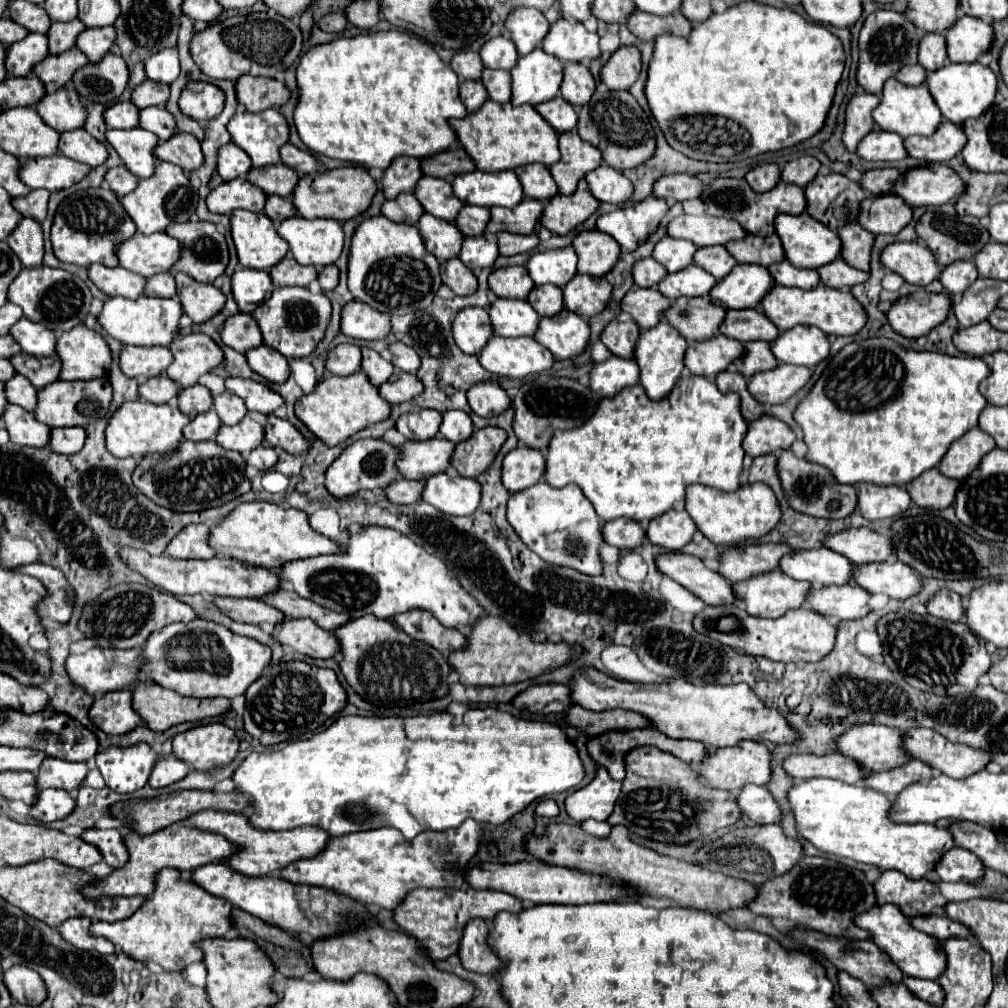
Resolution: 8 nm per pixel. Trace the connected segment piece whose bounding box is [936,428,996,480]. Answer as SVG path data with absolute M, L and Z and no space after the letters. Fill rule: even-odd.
M970 428L964 436L960 436L956 442L952 442L952 446L942 456L942 460L938 462L936 468L948 478L964 480L978 466L980 458L988 450L994 450L994 448L996 448L996 444L994 444L992 436L988 436L980 428Z

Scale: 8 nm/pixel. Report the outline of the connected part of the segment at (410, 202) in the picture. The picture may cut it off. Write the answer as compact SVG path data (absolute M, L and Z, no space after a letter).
M410 192L398 194L398 198L394 200L386 200L380 210L386 218L402 224L412 224L412 226L420 220L420 214L424 214L424 208L418 204L414 194Z

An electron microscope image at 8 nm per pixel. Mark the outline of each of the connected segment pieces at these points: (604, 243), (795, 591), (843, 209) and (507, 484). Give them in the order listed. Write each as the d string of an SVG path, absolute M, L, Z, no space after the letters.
M584 230L574 236L572 248L578 254L578 272L590 276L606 276L618 262L618 242L598 230Z
M778 568L732 584L736 600L744 604L750 616L758 618L778 618L792 608L800 608L808 588L808 582L796 582Z
M818 174L806 186L806 212L830 230L838 230L848 222L856 222L862 198L866 198L866 192L858 182L842 174Z
M528 446L510 450L502 460L502 484L510 492L524 490L544 476L544 456Z

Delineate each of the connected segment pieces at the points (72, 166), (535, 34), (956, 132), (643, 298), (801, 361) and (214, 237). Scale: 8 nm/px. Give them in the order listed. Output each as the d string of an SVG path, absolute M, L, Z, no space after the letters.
M54 154L22 162L18 174L28 188L46 188L50 192L58 192L80 182L88 170L90 166L84 166L82 162Z
M518 6L504 20L504 28L508 30L518 54L530 54L536 46L540 46L540 38L548 32L546 16L536 8Z
M940 122L932 136L908 136L904 138L908 156L922 162L946 162L964 148L964 130L954 122Z
M634 288L622 298L620 308L634 318L640 330L646 330L664 318L664 310L668 310L670 304L672 302L656 288Z
M802 324L782 332L776 340L772 340L770 348L778 362L808 366L808 368L814 368L830 354L830 344L826 340L826 334L816 330L816 326L802 326Z
M184 222L184 224L170 224L166 232L180 242L180 260L174 264L176 272L184 272L196 282L214 282L218 276L224 274L228 264L228 246L224 236L212 222Z

